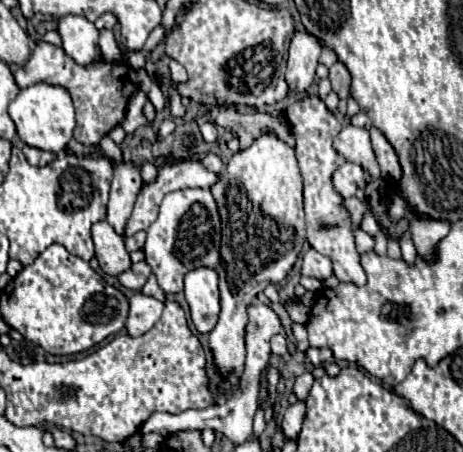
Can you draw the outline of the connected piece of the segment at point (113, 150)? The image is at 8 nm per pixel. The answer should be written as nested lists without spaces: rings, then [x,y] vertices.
[[[103,136],[103,138],[101,138],[101,142],[99,142],[99,146],[101,146],[101,150],[109,156],[109,160],[111,160],[111,162],[121,160],[121,150],[119,150],[119,146],[111,140],[111,136]]]

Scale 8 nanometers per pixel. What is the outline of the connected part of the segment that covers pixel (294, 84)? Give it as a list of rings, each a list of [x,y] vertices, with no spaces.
[[[295,32],[291,38],[289,46],[289,60],[287,60],[287,82],[289,82],[289,92],[305,92],[313,78],[315,78],[315,68],[319,64],[321,56],[321,40],[315,38],[309,32]]]

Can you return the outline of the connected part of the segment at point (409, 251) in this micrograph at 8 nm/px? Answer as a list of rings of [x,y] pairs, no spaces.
[[[403,232],[403,238],[401,238],[401,252],[403,252],[403,258],[407,262],[413,262],[413,258],[417,256],[415,252],[415,246],[413,246],[413,240],[411,240],[411,232]]]

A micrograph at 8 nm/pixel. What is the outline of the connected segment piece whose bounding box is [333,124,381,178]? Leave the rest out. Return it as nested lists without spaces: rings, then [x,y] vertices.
[[[351,124],[345,126],[341,130],[341,134],[337,134],[333,146],[349,162],[355,162],[355,164],[363,166],[365,172],[379,178],[381,172],[379,172],[379,166],[377,166],[377,160],[375,160],[375,152],[371,148],[369,132],[365,128],[357,128],[357,126],[351,126]]]

